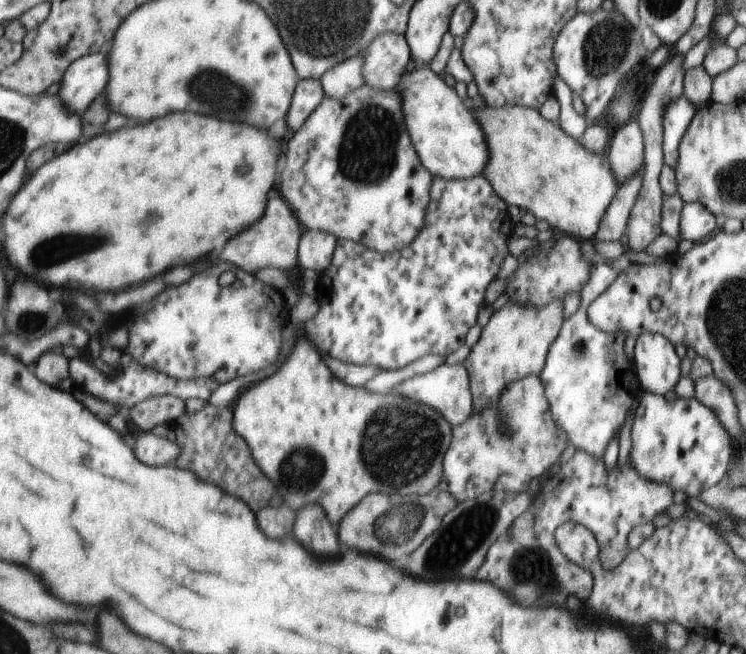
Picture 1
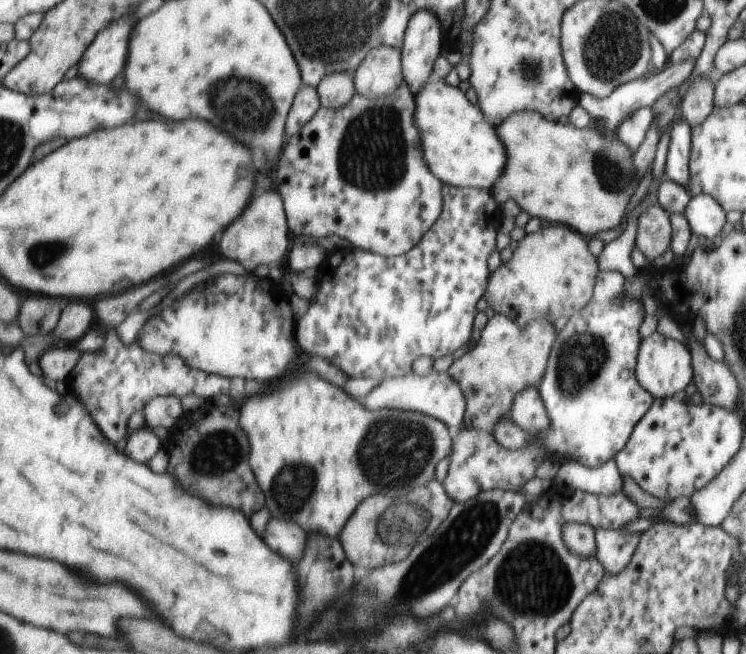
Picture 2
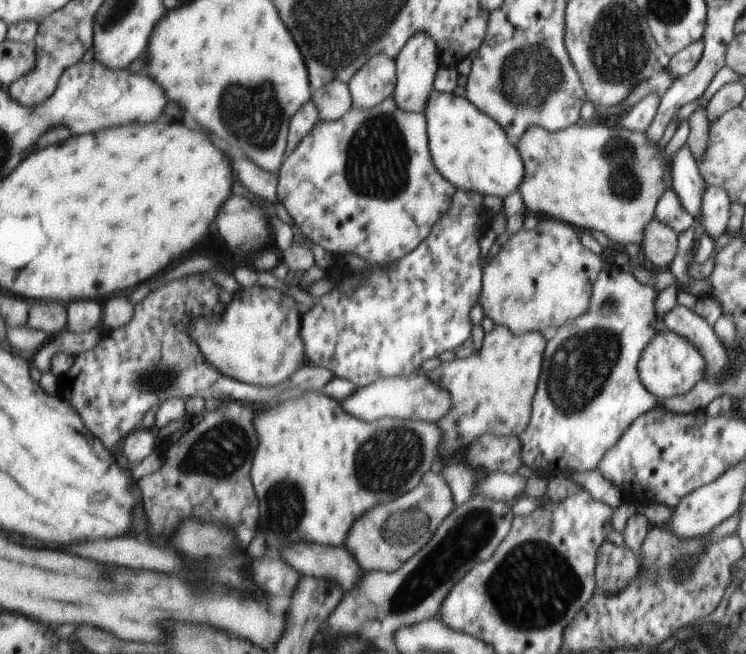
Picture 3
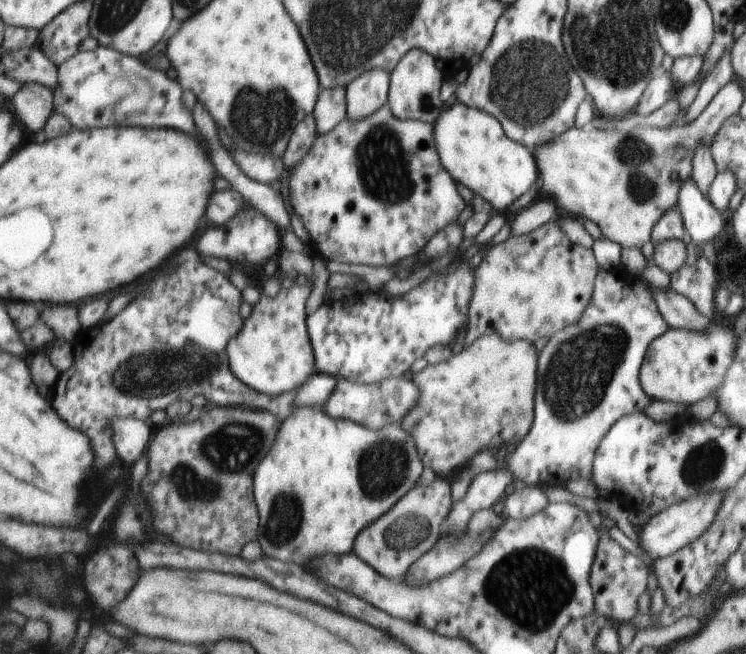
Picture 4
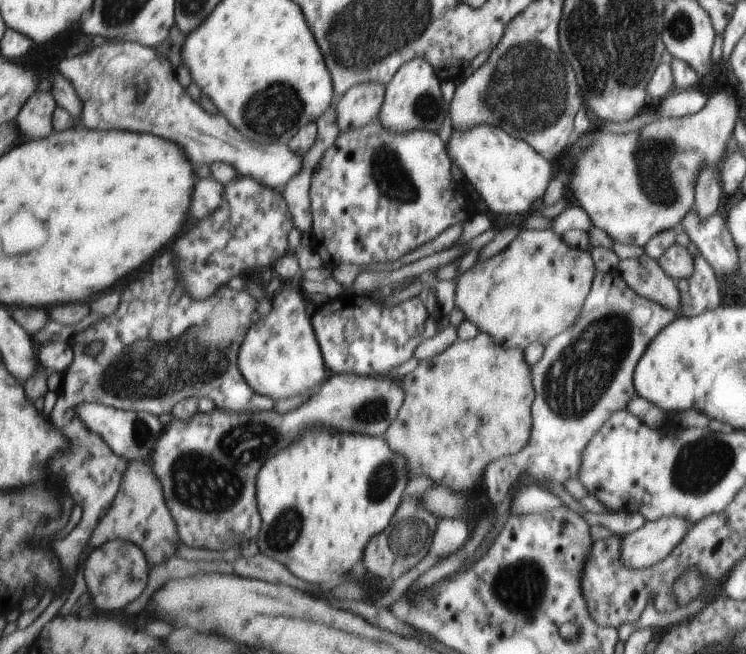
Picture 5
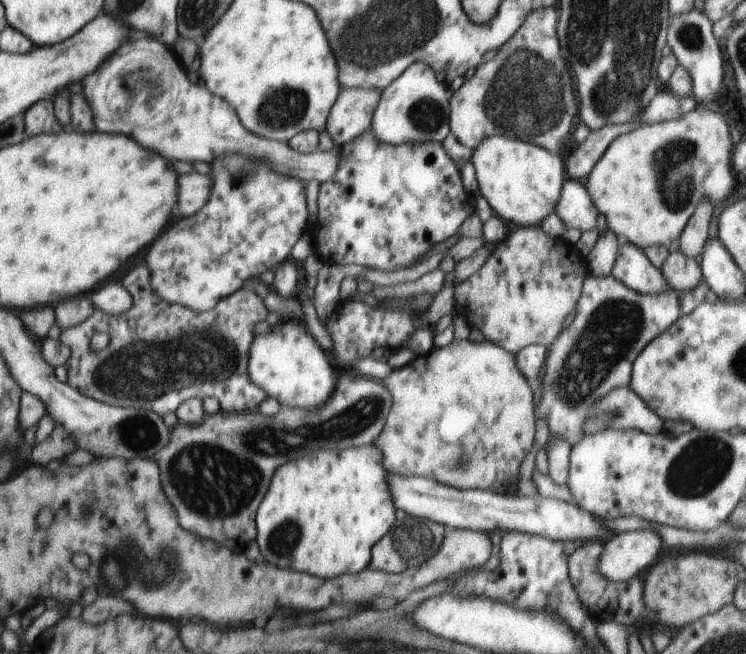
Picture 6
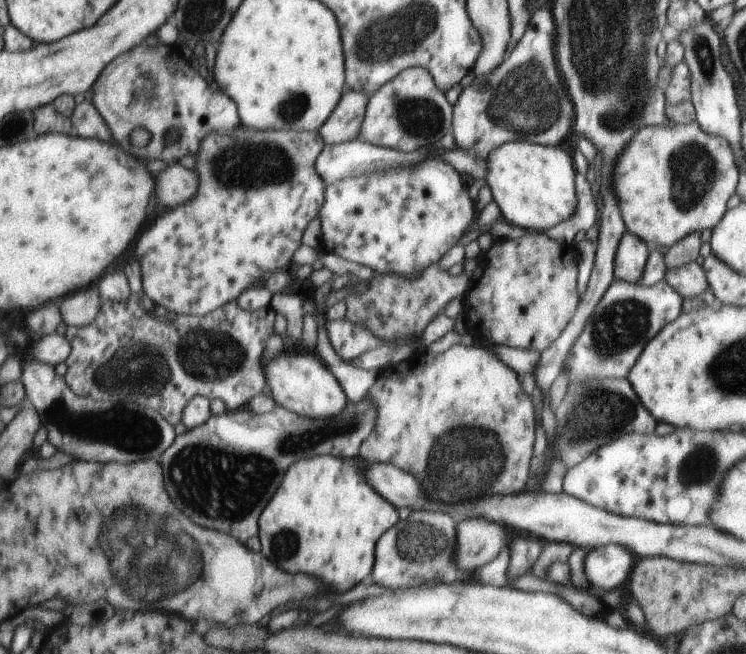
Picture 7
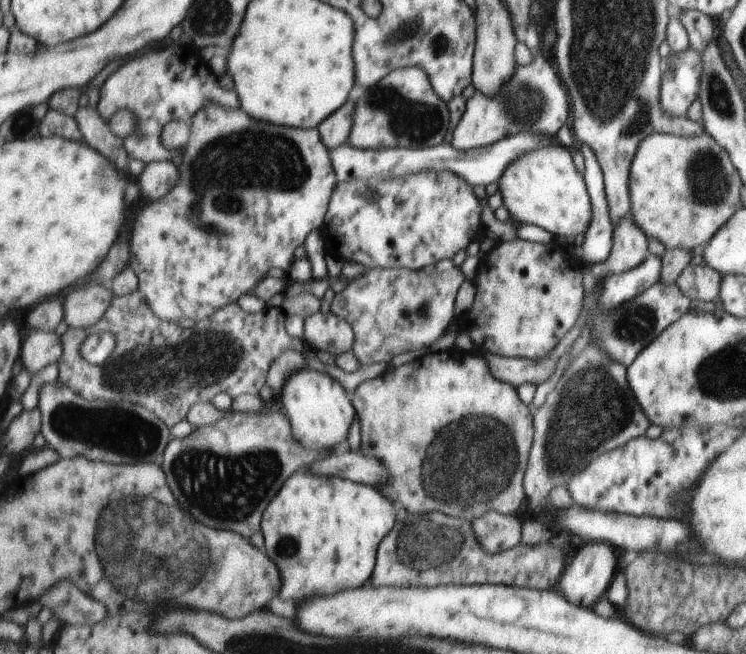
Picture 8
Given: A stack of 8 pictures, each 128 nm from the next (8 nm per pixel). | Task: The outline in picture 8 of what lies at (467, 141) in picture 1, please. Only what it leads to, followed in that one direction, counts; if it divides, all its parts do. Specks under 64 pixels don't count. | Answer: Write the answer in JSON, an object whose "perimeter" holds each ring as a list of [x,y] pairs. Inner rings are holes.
{"perimeter":[[[559,142],[517,156],[499,180],[499,191],[510,220],[536,225],[553,235],[574,237],[585,232],[592,218],[591,198],[584,177],[576,170],[572,154]]]}

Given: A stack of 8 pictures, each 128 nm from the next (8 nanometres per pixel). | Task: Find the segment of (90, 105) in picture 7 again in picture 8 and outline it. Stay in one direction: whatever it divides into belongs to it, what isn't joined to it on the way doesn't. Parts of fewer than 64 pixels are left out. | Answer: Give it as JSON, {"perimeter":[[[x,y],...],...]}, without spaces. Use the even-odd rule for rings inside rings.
{"perimeter":[[[89,106],[82,107],[77,116],[85,141],[94,144],[94,148],[106,152],[110,160],[114,160],[121,169],[126,170],[130,160],[125,146],[126,140],[112,130],[111,121],[106,120],[98,108]]]}

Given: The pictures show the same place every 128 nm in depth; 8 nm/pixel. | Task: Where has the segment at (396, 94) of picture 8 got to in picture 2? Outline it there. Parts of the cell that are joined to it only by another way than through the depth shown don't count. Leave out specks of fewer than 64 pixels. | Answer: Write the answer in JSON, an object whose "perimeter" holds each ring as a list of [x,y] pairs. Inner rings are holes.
{"perimeter":[[[418,10],[408,22],[402,43],[402,66],[404,82],[409,84],[414,95],[424,87],[432,72],[432,62],[442,50],[442,23],[435,12]]]}

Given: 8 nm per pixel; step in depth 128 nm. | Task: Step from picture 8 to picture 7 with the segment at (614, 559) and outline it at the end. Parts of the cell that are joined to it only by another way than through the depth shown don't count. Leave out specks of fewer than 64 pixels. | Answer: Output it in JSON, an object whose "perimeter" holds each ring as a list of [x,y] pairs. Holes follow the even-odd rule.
{"perimeter":[[[607,544],[591,549],[584,559],[584,570],[590,584],[609,592],[625,586],[630,580],[637,558],[624,545]]]}

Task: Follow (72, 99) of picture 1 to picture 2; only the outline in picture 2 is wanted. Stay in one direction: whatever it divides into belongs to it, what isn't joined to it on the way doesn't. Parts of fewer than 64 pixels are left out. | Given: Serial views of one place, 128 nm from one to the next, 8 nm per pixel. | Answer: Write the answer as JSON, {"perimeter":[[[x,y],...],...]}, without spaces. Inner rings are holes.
{"perimeter":[[[136,10],[102,31],[79,64],[82,78],[96,85],[112,85],[125,72],[130,56]]]}

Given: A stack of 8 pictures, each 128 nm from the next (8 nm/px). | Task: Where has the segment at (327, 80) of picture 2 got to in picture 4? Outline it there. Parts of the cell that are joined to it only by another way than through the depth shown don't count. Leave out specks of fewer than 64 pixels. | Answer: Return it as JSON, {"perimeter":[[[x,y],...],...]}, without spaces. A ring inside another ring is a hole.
{"perimeter":[[[346,88],[322,89],[314,112],[317,134],[330,132],[342,119],[347,118]]]}

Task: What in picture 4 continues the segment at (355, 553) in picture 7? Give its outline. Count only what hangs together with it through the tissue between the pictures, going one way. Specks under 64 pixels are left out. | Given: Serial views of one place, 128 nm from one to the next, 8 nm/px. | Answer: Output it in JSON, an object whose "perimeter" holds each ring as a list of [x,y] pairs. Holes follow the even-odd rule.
{"perimeter":[[[306,405],[294,408],[288,418],[280,422],[271,449],[257,464],[253,474],[253,492],[258,508],[260,508],[260,534],[258,534],[257,540],[260,540],[264,554],[270,558],[304,564],[306,558],[320,556],[322,552],[324,554],[348,554],[352,550],[352,544],[354,544],[354,538],[358,536],[358,532],[390,510],[410,488],[414,488],[414,484],[418,482],[418,478],[422,474],[422,456],[419,455],[415,438],[401,423],[388,423],[382,428],[371,429],[351,420],[331,417],[322,407]]]}

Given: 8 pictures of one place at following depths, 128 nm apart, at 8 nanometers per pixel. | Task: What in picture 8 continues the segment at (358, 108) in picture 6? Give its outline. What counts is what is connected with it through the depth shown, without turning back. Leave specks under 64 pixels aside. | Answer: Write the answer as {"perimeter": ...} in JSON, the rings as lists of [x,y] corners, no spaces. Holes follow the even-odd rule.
{"perimeter":[[[348,99],[336,112],[333,112],[316,129],[330,150],[348,142],[354,128],[355,112],[358,104]]]}

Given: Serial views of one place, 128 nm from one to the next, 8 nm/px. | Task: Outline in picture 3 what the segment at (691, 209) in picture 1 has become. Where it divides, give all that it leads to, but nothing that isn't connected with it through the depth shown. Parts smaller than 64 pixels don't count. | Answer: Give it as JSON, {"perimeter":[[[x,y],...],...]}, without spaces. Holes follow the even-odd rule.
{"perimeter":[[[722,187],[706,188],[695,220],[704,226],[713,241],[727,232],[730,205],[729,196]]]}

